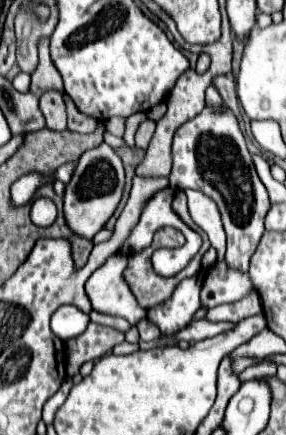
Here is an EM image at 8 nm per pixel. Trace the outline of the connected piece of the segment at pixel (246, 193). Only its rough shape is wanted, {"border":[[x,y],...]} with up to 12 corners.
{"border":[[205,106],[173,136],[169,186],[223,216],[249,270],[269,196],[235,114]]}

